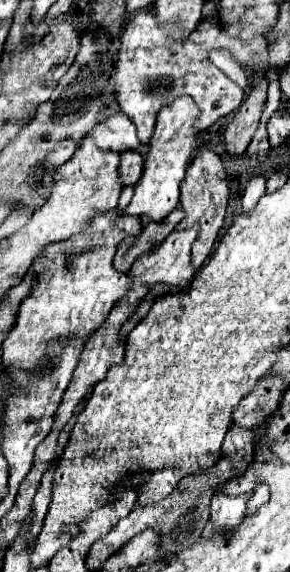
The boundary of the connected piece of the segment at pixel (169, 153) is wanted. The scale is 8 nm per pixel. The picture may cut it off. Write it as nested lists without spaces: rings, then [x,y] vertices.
[[[177,97],[171,105],[165,105],[157,115],[155,133],[151,137],[151,151],[145,157],[145,171],[141,181],[135,185],[135,195],[123,213],[129,215],[149,215],[153,221],[161,221],[169,215],[179,203],[179,187],[185,179],[191,153],[197,147],[199,131],[195,129],[195,121],[201,111],[191,97]]]

